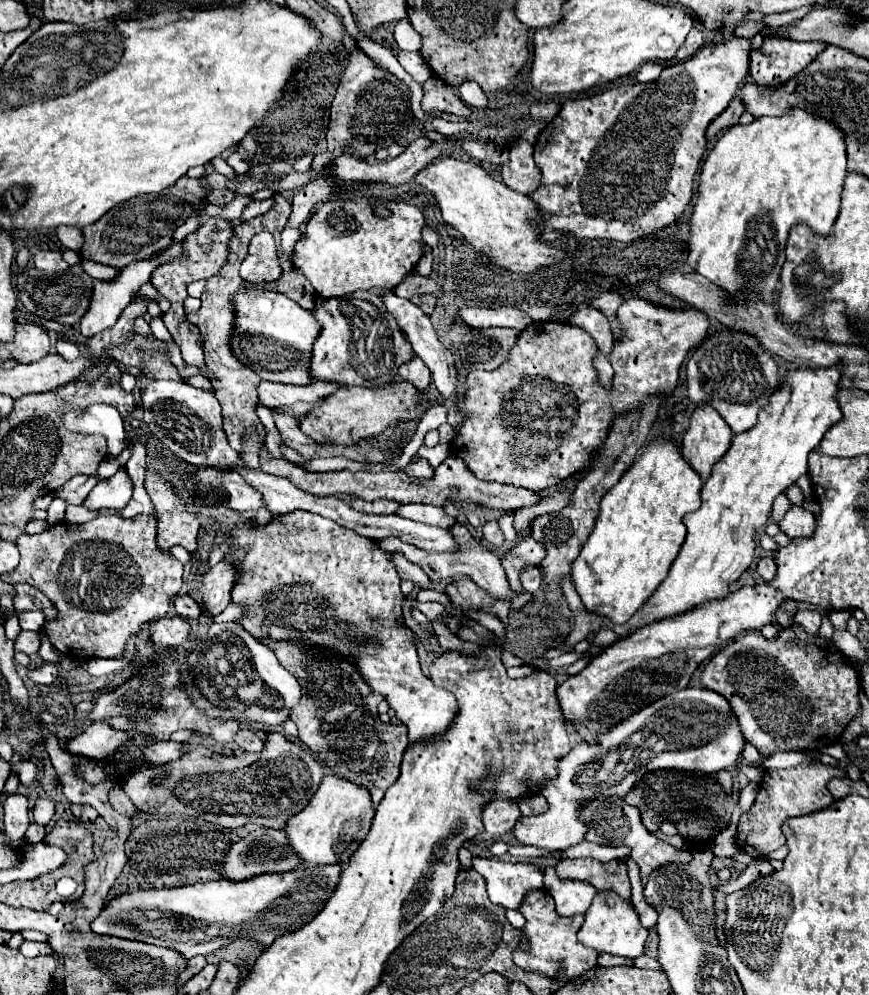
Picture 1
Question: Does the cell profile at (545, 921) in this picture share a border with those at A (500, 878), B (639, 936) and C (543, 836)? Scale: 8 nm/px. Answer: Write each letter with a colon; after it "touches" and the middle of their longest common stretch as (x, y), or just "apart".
A: touches (527, 894)
B: touches (582, 942)
C: apart

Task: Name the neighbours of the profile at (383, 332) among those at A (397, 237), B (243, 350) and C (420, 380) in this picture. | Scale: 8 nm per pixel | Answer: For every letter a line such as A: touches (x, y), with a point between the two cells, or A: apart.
A: touches (350, 293)
B: touches (313, 344)
C: touches (402, 364)

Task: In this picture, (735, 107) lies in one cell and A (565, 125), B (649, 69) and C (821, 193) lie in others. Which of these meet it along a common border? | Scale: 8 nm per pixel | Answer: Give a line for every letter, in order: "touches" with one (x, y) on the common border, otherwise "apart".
A: touches (716, 117)
B: apart
C: touches (727, 128)

